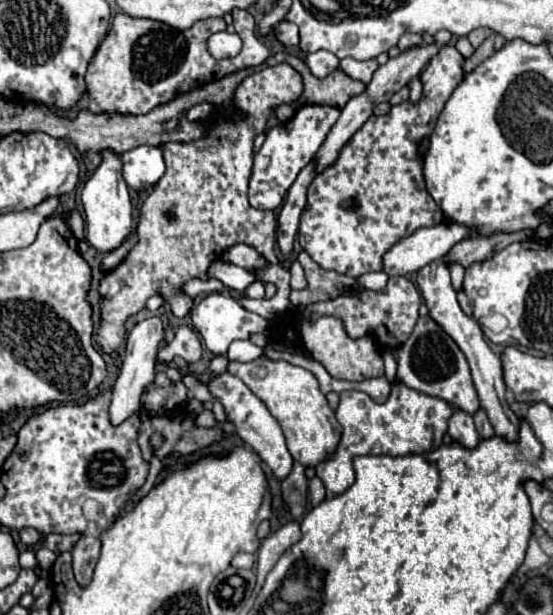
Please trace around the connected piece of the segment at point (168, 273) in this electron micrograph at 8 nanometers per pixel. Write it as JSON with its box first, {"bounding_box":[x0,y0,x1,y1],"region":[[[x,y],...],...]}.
{"bounding_box":[98,64,302,352],"region":[[[278,64],[278,66],[268,66],[260,72],[250,74],[234,92],[234,100],[230,106],[228,116],[220,116],[218,108],[214,104],[202,102],[192,106],[186,112],[186,118],[190,122],[204,120],[208,124],[208,130],[202,138],[190,140],[190,142],[164,142],[158,148],[164,154],[166,160],[166,172],[164,176],[156,182],[144,204],[140,206],[140,218],[136,226],[138,242],[130,250],[130,254],[124,258],[120,266],[116,266],[112,272],[104,274],[100,282],[100,294],[104,296],[102,302],[102,322],[98,330],[98,344],[102,346],[104,352],[114,352],[120,342],[124,340],[124,322],[130,314],[140,312],[150,296],[162,296],[174,316],[184,318],[190,314],[194,306],[194,298],[188,296],[182,286],[192,280],[208,280],[208,268],[212,262],[216,262],[228,248],[236,244],[246,244],[256,248],[260,254],[266,256],[270,264],[278,264],[278,256],[274,252],[276,246],[276,218],[272,212],[256,210],[248,204],[248,176],[252,174],[252,142],[254,136],[264,132],[268,118],[274,114],[274,110],[282,104],[292,104],[300,98],[302,92],[302,78],[300,74],[288,66],[288,64]]]}

